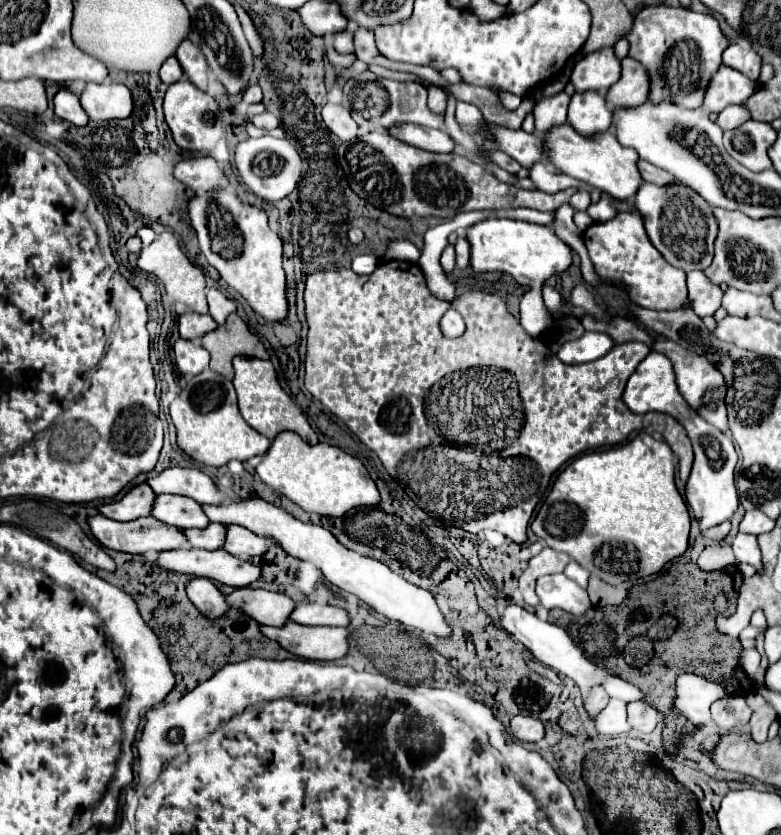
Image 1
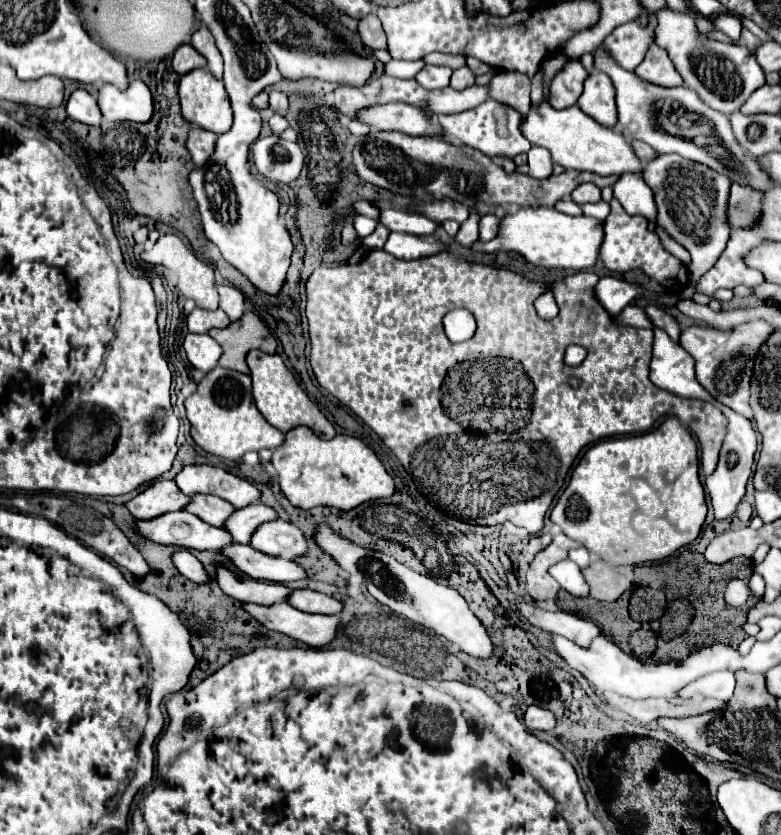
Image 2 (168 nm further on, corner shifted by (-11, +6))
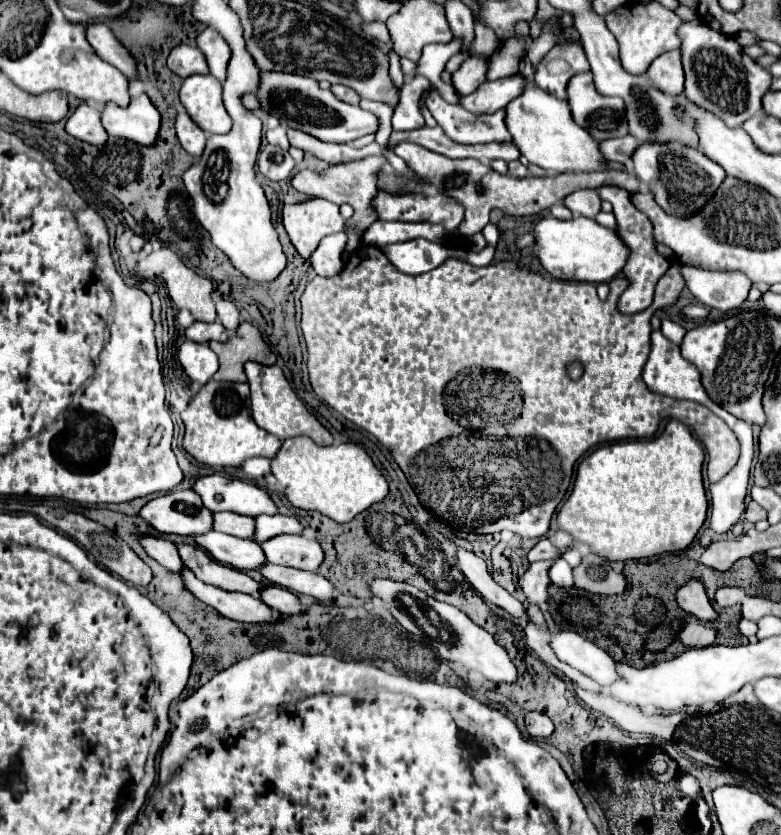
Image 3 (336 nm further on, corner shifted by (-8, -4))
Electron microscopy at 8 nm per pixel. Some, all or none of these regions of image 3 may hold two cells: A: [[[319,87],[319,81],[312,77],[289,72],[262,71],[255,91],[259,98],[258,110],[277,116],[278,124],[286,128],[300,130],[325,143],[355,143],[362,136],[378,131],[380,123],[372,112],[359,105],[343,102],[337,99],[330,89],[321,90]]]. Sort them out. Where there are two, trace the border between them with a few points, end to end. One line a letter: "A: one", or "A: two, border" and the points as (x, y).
A: one

